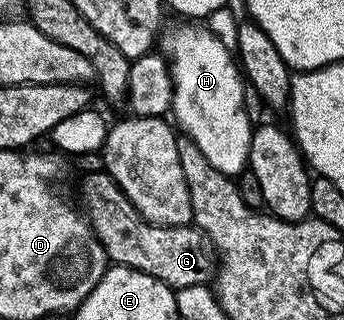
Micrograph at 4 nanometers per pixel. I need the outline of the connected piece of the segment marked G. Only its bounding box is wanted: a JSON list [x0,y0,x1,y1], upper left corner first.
[78,172,220,292]

